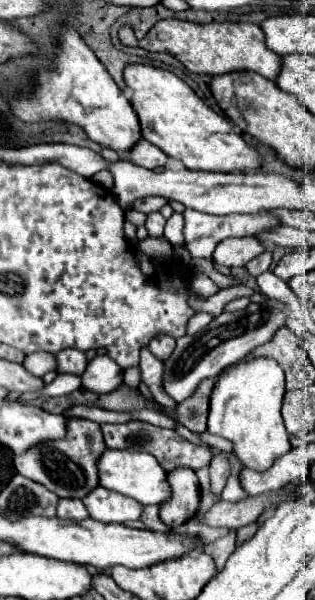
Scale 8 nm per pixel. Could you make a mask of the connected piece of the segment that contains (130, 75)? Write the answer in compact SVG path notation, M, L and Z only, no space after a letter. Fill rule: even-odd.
M127 64L123 70L125 96L135 108L141 134L169 158L181 160L185 168L207 172L245 172L261 166L257 152L233 132L227 118L211 110L179 76L149 64Z

